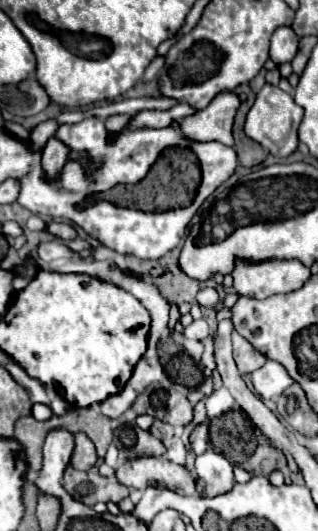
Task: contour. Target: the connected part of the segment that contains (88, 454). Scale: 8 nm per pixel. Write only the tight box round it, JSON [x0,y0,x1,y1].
[71,432,97,470]

